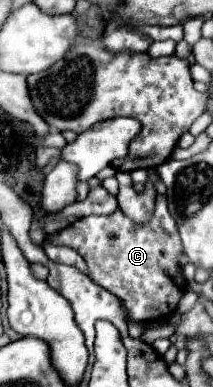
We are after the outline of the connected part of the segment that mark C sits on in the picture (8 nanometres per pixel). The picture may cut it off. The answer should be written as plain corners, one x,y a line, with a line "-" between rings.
163,194
155,198
155,212
145,224
135,224
119,208
109,216
85,216
67,228
47,236
53,244
77,250
87,268
89,278
123,300
133,322
153,322
171,316
183,296
185,278
179,256
183,254
177,222
169,214

